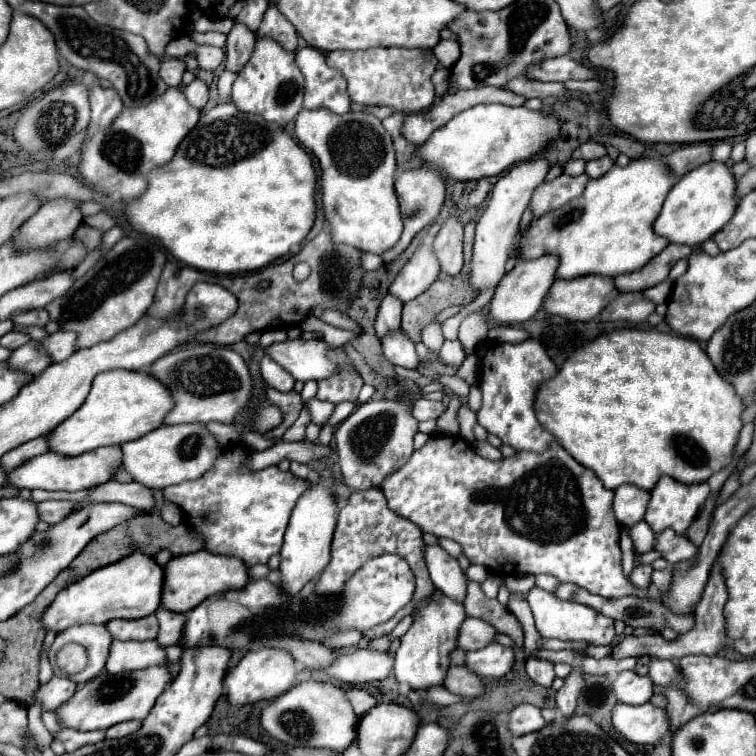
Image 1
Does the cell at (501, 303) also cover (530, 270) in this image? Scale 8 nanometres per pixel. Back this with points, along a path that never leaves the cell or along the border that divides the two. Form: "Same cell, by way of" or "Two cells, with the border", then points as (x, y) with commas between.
Same cell, by way of (502, 307)

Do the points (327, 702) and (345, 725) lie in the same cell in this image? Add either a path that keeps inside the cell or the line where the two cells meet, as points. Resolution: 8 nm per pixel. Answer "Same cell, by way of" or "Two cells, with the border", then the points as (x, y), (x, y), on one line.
Same cell, by way of (332, 714)

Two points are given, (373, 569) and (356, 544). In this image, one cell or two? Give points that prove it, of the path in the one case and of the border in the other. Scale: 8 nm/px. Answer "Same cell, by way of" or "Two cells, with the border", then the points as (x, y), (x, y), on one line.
Two cells, with the border (342, 593), (348, 578), (351, 578), (355, 571), (360, 569), (369, 559), (379, 555), (399, 555), (411, 566), (413, 573)

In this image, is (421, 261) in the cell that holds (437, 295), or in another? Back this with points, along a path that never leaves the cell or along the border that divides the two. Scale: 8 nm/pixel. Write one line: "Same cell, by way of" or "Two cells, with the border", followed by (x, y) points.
Two cells, with the border (404, 304), (414, 301), (421, 293), (426, 293), (427, 289), (430, 289), (431, 285), (440, 278)

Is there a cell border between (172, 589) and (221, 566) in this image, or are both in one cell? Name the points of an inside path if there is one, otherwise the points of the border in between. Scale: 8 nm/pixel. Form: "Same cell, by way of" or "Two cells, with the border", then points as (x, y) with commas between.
Same cell, by way of (196, 580)

